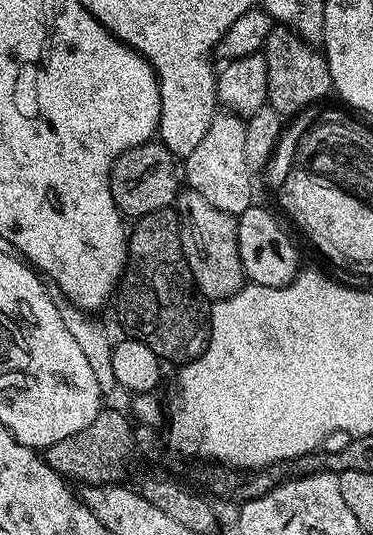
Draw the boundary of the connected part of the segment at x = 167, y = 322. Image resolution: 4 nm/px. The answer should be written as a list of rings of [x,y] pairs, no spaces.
[[[176,209],[147,212],[132,223],[127,234],[129,259],[115,294],[117,318],[124,333],[151,348],[166,363],[193,362],[209,342],[209,299],[204,298],[191,276],[181,239]]]

